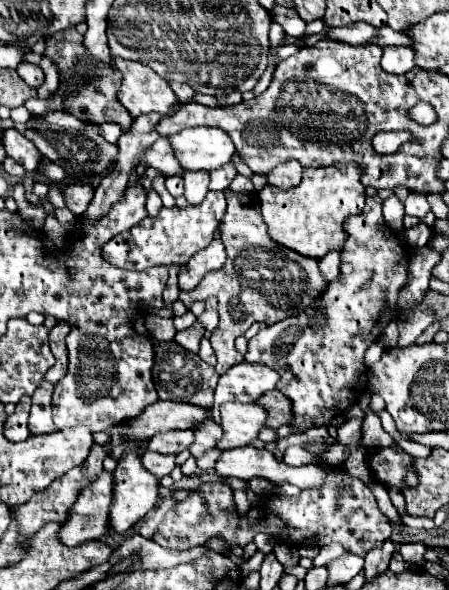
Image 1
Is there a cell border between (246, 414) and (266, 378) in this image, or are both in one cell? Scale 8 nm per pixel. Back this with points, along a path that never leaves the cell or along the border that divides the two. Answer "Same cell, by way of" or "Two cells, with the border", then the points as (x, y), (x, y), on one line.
Two cells, with the border (220, 425), (220, 421), (222, 421), (222, 419), (220, 417), (219, 408), (225, 402), (233, 401), (245, 404), (254, 404), (256, 402)

